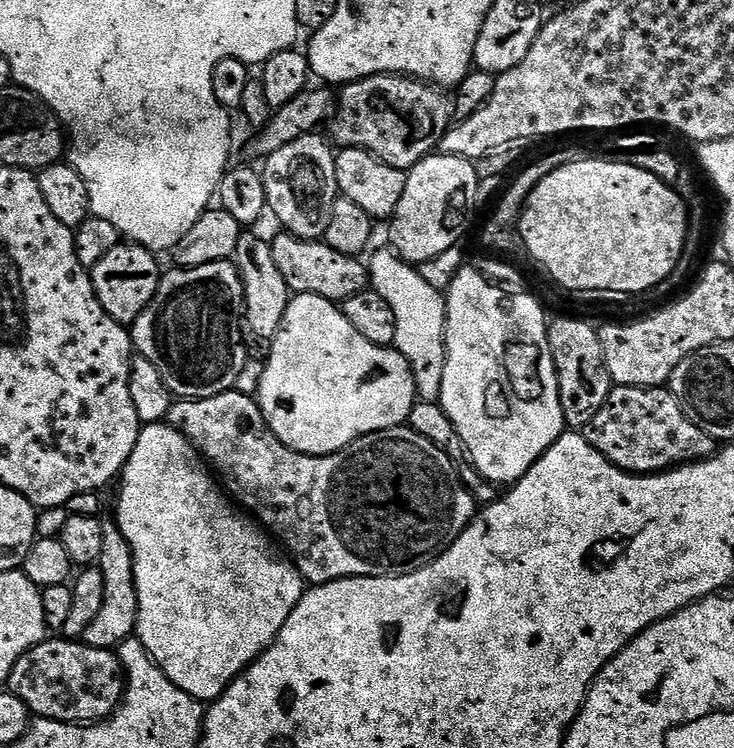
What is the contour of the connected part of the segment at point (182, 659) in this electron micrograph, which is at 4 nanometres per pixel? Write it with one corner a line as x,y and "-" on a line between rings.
161,422
159,424
146,424
141,427
138,442
134,446
130,458
124,464
124,471
118,480
119,484
120,501
116,504
114,519
117,526
122,530
126,542
132,547
136,558
134,578
136,579
140,609
138,610
135,635
142,642
145,650
148,651
148,655
152,657
152,662
164,671
166,678
170,678
170,682
174,686
178,686
186,694
190,694
201,702
217,700
232,685
233,680
245,668
250,667
276,641
282,626
286,626
286,618
290,618
290,614
294,614
294,606
298,606
298,602
304,597
306,581
296,569
295,563
277,547
273,537
251,515
245,514
229,499
225,489
218,483
217,477
210,471
209,465
202,459
195,446
189,442
188,437
183,432
179,432
171,424

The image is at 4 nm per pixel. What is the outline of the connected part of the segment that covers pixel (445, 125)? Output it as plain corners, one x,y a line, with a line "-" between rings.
385,74
353,80
335,97
331,139
340,148
365,148
390,166
411,170
441,147
453,123
453,105
443,95
447,96
437,85
414,76

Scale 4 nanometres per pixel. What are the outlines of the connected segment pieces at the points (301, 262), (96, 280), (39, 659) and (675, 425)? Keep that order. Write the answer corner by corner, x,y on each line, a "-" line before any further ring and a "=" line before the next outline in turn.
283,230
278,234
271,237
271,254
291,293
322,296
333,302
343,302
346,297
367,289
370,277
367,265
359,257
346,256
322,240
299,240
=
122,242
102,262
98,262
91,268
90,275
92,285
96,291
98,302
118,323
125,326
135,325
139,318
149,306
152,299
156,297
156,291
160,285
162,267
158,261
157,253
151,252
148,248
143,248
141,244
=
45,638
38,646
34,646
30,650
26,650
26,654
22,654
22,658
18,658
14,668
10,670
10,678
6,681
7,691
12,692
18,698
22,698
22,702
26,702
29,713
33,717
41,720
61,720
67,724
78,724
81,722
95,722
97,720
107,719
115,712
120,701
124,698
124,667
120,664
119,655
110,648
95,648
89,644
81,642
76,638
59,638
60,640
52,640
53,638
=
664,386
613,387
612,393
582,434
590,446
598,449
615,468
633,474
666,472
681,464
706,460
718,451
718,441
698,430
694,422
684,417
682,406

